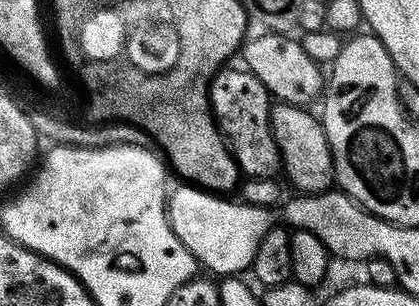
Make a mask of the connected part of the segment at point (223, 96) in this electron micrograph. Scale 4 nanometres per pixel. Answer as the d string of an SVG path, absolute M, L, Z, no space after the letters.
M223 69L210 80L210 105L228 146L234 152L241 174L255 179L273 176L279 170L280 156L270 115L272 96L251 71Z

